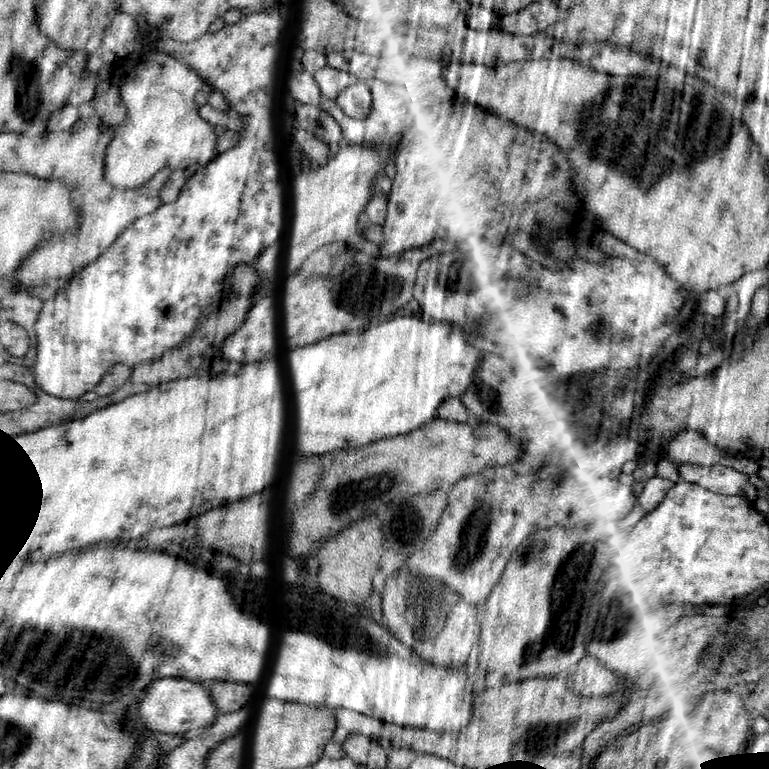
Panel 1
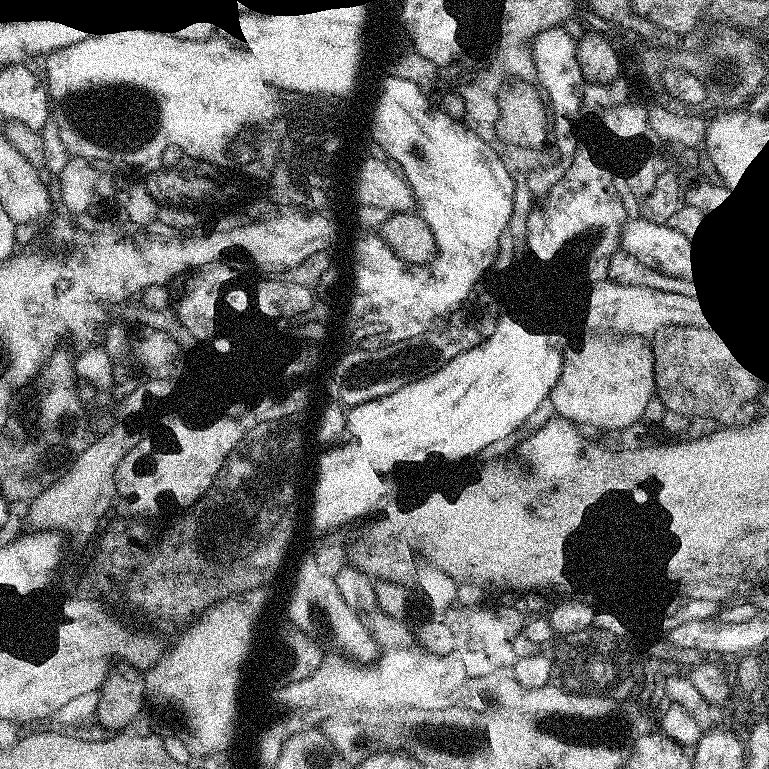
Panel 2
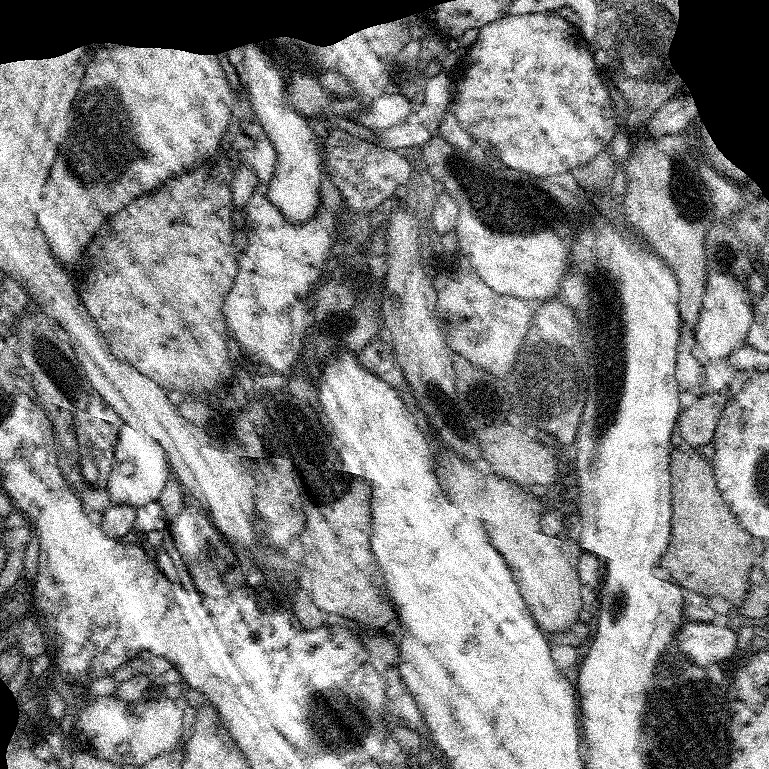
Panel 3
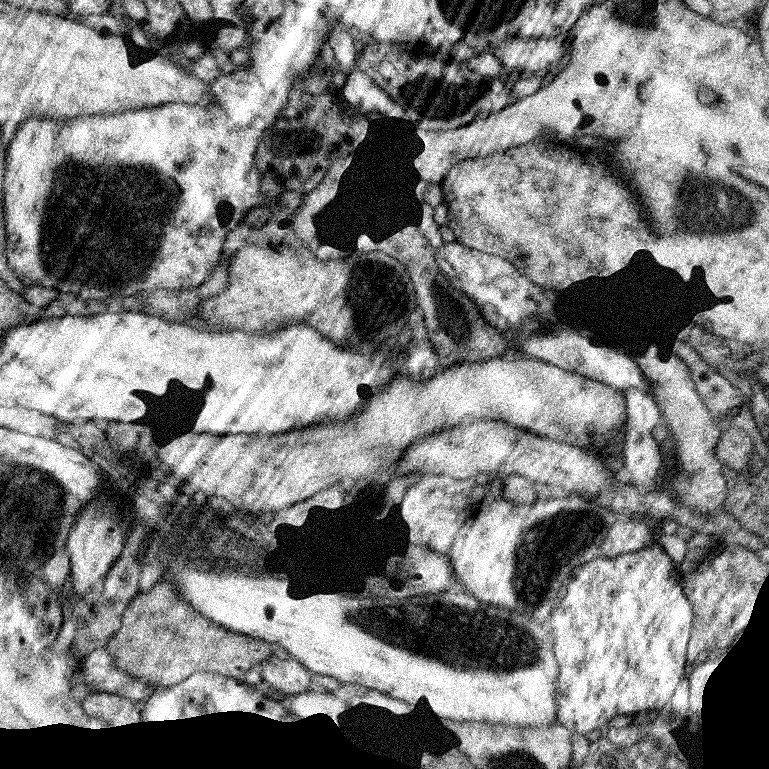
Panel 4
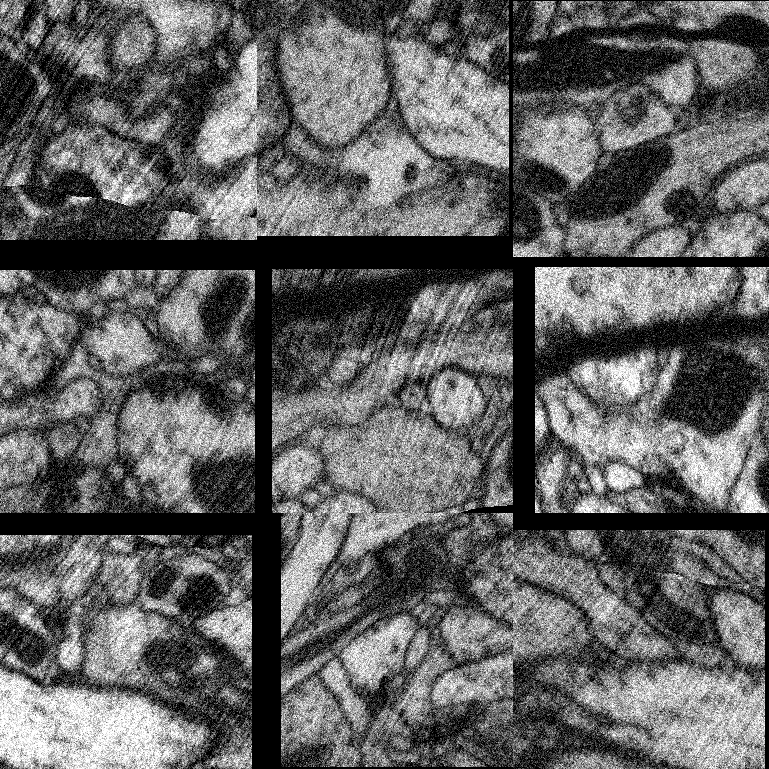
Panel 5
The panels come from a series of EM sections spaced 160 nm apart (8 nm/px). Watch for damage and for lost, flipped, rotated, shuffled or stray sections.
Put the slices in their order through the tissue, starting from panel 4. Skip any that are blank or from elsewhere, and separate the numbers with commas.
4, 3, 1, 5, 2

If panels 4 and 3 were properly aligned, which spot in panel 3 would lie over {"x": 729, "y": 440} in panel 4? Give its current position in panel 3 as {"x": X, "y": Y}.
{"x": 326, "y": 64}

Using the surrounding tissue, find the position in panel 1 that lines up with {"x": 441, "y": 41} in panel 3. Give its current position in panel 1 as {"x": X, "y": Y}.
{"x": 768, "y": 476}

